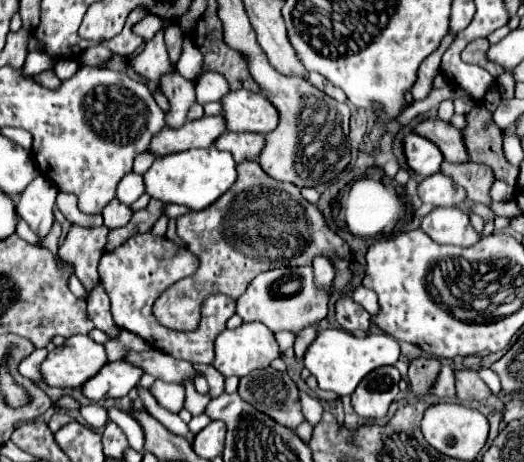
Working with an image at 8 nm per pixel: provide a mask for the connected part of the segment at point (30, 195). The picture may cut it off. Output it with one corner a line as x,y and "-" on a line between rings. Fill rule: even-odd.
40,175
20,195
16,209
38,237
48,235
48,231
52,229
52,223
54,223
52,209
54,209
56,193
58,193
56,185
52,185
48,177

